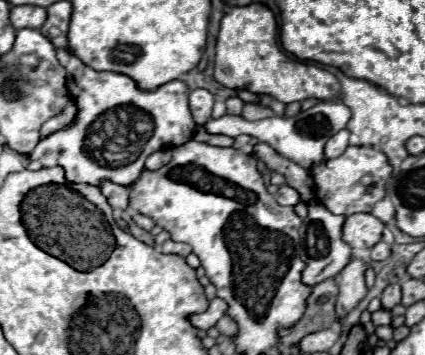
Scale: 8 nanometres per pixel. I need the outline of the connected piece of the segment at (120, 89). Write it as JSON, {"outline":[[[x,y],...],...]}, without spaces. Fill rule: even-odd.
{"outline":[[[57,49],[57,57],[67,71],[67,89],[77,103],[77,121],[37,143],[35,151],[31,153],[31,159],[37,159],[43,167],[61,165],[65,169],[67,181],[71,183],[99,185],[101,179],[109,179],[113,183],[129,187],[139,177],[145,159],[153,151],[159,151],[169,145],[183,145],[193,137],[195,121],[187,103],[189,87],[183,81],[171,81],[163,83],[163,87],[157,87],[155,91],[143,91],[131,77],[113,71],[95,71],[67,49]]]}

